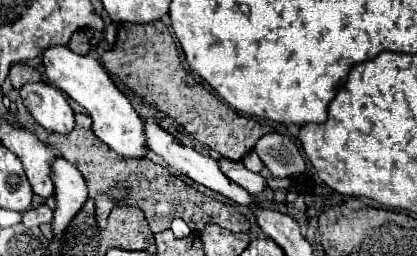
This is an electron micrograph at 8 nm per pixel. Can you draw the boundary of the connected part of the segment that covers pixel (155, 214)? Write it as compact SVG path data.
M75 114L75 128L69 134L49 134L49 144L69 162L79 166L81 174L85 176L89 198L95 200L97 206L97 224L99 228L105 228L107 216L117 202L135 206L145 212L149 228L157 234L171 226L175 218L183 218L193 232L203 232L207 224L217 224L231 232L247 232L249 222L247 218L231 204L227 204L223 198L215 194L207 194L201 188L197 188L191 182L185 182L183 178L169 172L165 166L155 164L149 158L133 160L133 158L121 158L109 146L105 146L91 130L91 118L85 114Z

